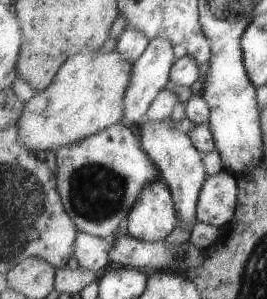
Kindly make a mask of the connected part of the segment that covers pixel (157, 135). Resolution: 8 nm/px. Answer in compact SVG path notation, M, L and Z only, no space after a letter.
M163 120L150 121L140 126L142 132L141 144L144 144L145 150L160 169L161 179L172 192L180 217L178 226L192 228L198 222L196 215L198 199L204 187L204 182L207 182L208 175L205 172L205 164L201 160L203 153L193 144L187 133L175 130L171 124L171 120Z

